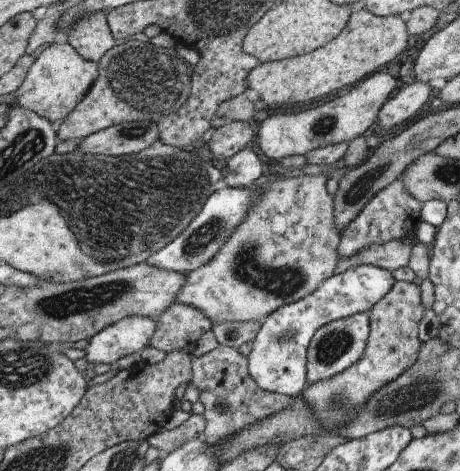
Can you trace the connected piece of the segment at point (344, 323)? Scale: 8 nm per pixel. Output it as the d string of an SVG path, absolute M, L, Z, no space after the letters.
M368 312L353 314L348 318L329 322L316 330L316 334L308 345L306 386L314 384L314 382L328 380L328 378L344 372L352 364L356 364L366 350L369 332L370 319Z

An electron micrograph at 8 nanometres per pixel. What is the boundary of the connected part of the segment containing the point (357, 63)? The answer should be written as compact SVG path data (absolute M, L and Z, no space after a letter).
M366 9L358 10L350 15L344 30L336 35L328 44L300 56L285 58L284 60L258 63L248 73L248 88L258 92L260 100L270 106L282 106L282 104L302 104L302 102L312 102L315 98L328 96L332 92L341 91L346 86L356 84L364 80L367 76L375 73L380 66L392 62L398 54L404 52L408 46L407 24L400 15L379 17Z

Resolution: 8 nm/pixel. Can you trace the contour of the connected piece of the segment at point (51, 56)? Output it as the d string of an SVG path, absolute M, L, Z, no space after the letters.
M57 39L35 58L22 86L14 92L18 104L30 109L42 118L59 124L86 96L98 76L98 63L82 58L66 39Z

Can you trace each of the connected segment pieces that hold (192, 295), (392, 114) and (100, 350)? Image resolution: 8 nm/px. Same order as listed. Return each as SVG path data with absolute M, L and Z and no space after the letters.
M278 175L274 182L258 187L260 202L248 210L244 222L230 234L228 242L218 250L212 262L186 274L176 303L196 306L210 322L263 322L281 306L296 302L327 281L334 274L340 256L341 231L336 228L334 198L326 190L326 176L303 175L287 178Z
M418 81L398 90L379 110L375 130L387 130L410 120L428 102L432 90L426 82Z
M153 316L122 318L90 339L84 352L85 358L92 364L114 365L120 358L148 346L154 332L156 322Z

